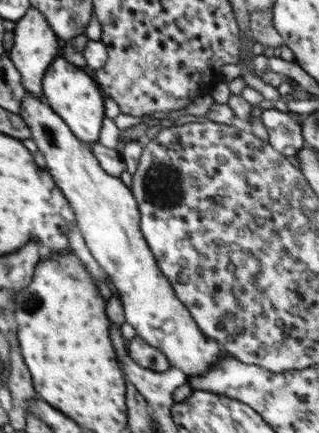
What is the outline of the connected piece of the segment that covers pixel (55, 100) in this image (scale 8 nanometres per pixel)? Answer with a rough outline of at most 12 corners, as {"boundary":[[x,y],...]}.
{"boundary":[[55,58],[42,79],[53,111],[99,142],[105,96],[83,68]]}

